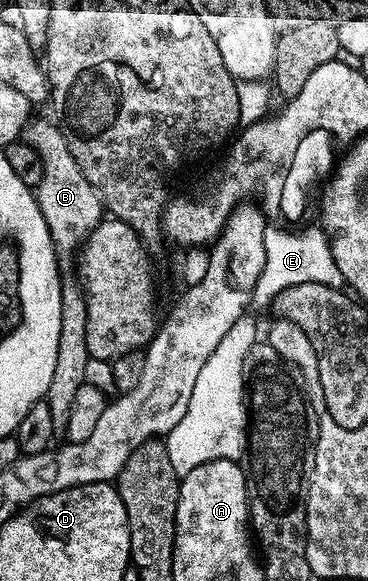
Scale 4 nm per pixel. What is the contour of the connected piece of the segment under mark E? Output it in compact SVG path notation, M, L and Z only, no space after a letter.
M270 224L265 227L265 244L266 264L256 283L253 297L255 307L271 305L274 297L290 286L314 282L316 285L330 285L341 289L345 285L344 275L334 260L331 241L321 227L310 226L302 232L292 234Z

